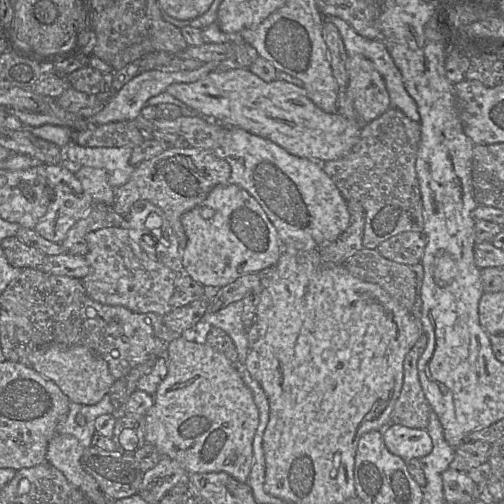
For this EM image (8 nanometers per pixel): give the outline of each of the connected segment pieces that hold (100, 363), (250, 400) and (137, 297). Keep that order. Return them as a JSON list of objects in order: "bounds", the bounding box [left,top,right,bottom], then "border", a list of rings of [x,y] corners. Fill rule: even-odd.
[{"bounds":[29,344,115,405],"border":[[[50,344],[29,355],[30,366],[43,377],[53,381],[71,402],[94,405],[106,394],[115,381],[107,362],[85,346]]]},{"bounds":[145,335,259,483],"border":[[[182,335],[174,337],[170,342],[167,349],[167,364],[167,375],[158,385],[153,396],[153,404],[145,414],[145,442],[153,445],[162,456],[177,461],[189,474],[226,472],[239,482],[247,483],[253,464],[253,440],[259,424],[259,411],[253,393],[243,381],[239,368],[203,340],[188,340]]]},{"bounds":[81,222,178,316],"border":[[[127,222],[127,227],[110,227],[110,228],[103,228],[103,229],[99,229],[99,230],[96,230],[96,231],[93,231],[93,232],[90,232],[87,234],[86,236],[86,241],[87,241],[87,245],[88,245],[88,252],[86,253],[86,255],[84,255],[86,261],[88,262],[88,265],[89,265],[89,272],[88,274],[81,279],[81,283],[86,291],[86,294],[94,301],[98,302],[98,303],[101,303],[103,305],[112,305],[112,306],[122,306],[122,307],[125,307],[135,313],[141,313],[141,314],[144,314],[144,313],[155,313],[157,315],[160,315],[160,316],[164,316],[166,314],[168,314],[171,310],[172,310],[172,307],[169,305],[169,300],[171,298],[171,296],[173,295],[173,292],[174,292],[174,288],[175,288],[175,281],[176,281],[176,278],[178,277],[178,274],[175,273],[174,271],[172,271],[171,269],[169,269],[168,267],[166,267],[153,253],[150,254],[150,252],[148,250],[144,250],[141,245],[140,245],[140,241],[143,241],[142,237],[139,239],[139,241],[134,241],[133,240],[133,237],[132,237],[132,229],[130,227],[128,227],[128,222]]]}]

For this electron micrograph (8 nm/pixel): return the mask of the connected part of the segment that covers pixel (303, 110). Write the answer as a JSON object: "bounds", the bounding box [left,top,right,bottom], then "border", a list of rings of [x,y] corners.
{"bounds":[165,69,363,163],"border":[[[233,69],[226,72],[214,70],[192,83],[171,84],[165,92],[186,104],[198,115],[219,123],[225,128],[241,128],[272,141],[294,156],[318,163],[345,156],[358,142],[363,124],[359,119],[350,120],[339,113],[324,112],[308,98],[303,87],[277,79],[265,82],[249,69]]]}

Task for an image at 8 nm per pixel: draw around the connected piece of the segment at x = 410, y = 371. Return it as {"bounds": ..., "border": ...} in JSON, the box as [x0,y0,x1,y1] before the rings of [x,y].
{"bounds":[390,333,430,429],"border":[[[422,333],[404,359],[404,380],[399,398],[390,416],[391,424],[414,429],[426,429],[430,421],[430,405],[423,392],[418,361],[427,346],[427,336]]]}

